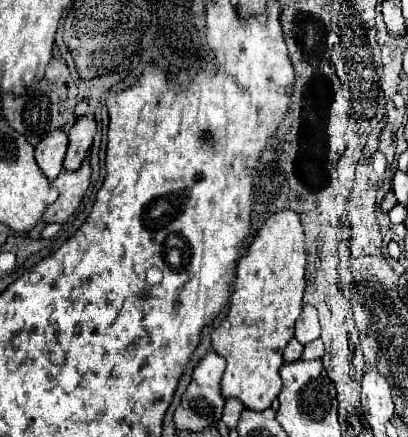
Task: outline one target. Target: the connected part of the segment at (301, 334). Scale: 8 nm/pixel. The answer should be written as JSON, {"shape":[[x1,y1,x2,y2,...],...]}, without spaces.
{"shape":[[304,304,300,318,296,320,296,332,294,338,300,344,308,344,320,336,320,324,318,324,318,312,314,306]]}

